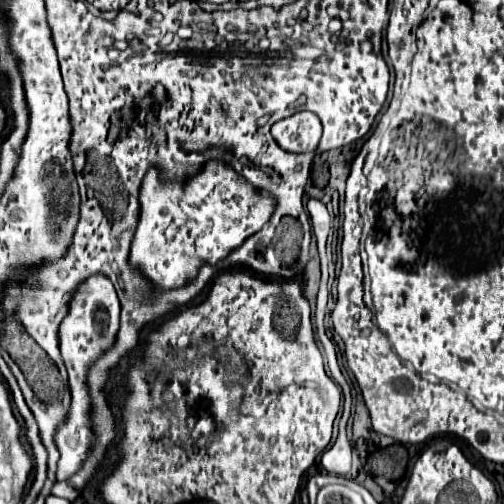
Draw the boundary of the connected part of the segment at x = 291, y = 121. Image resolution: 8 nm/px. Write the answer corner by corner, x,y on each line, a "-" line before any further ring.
299,111
271,127
273,139
289,153
311,153
319,147
321,121
311,111

